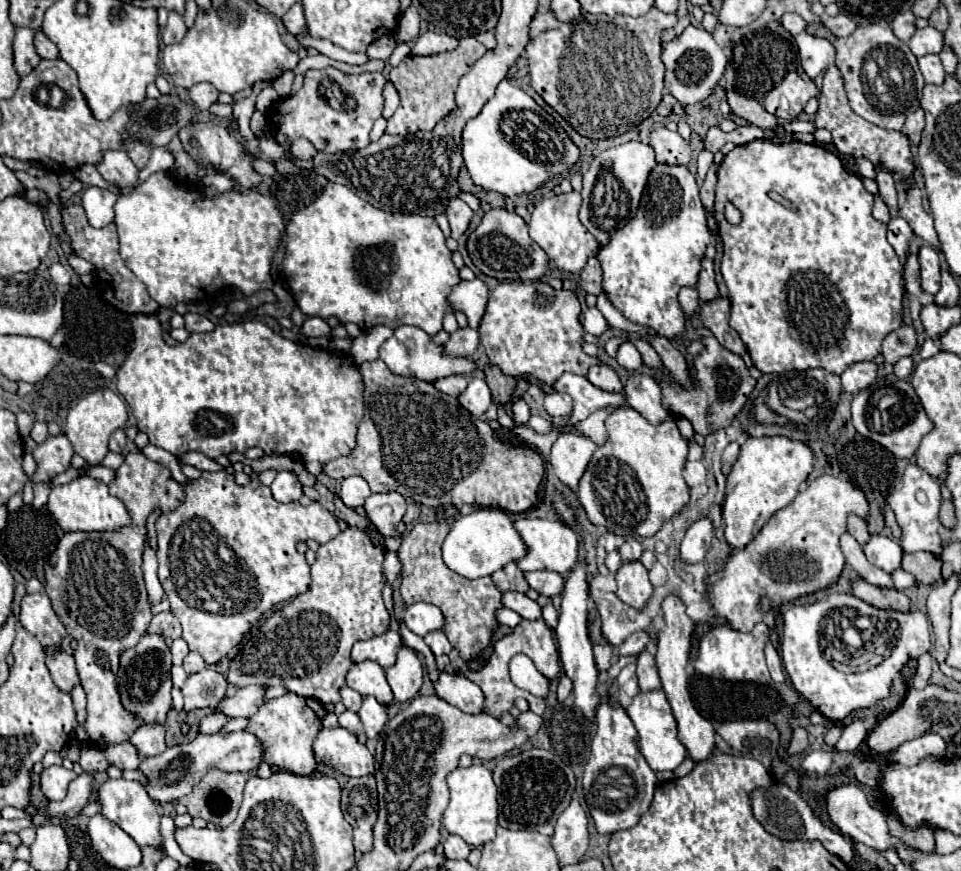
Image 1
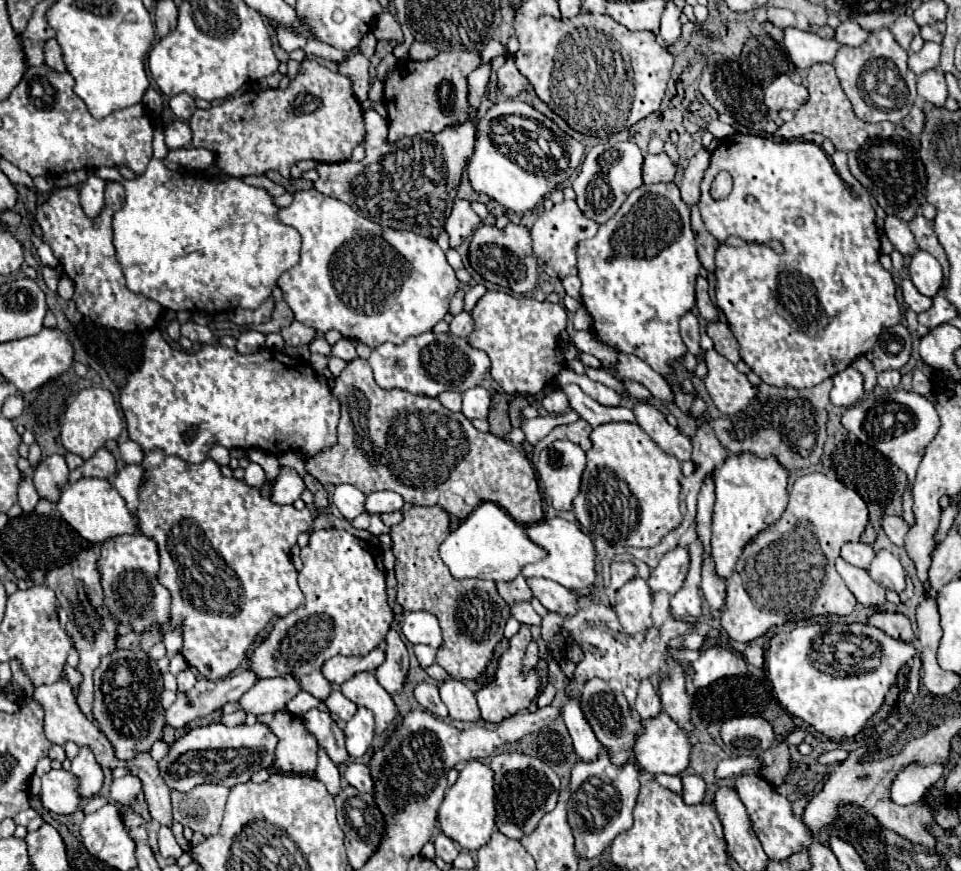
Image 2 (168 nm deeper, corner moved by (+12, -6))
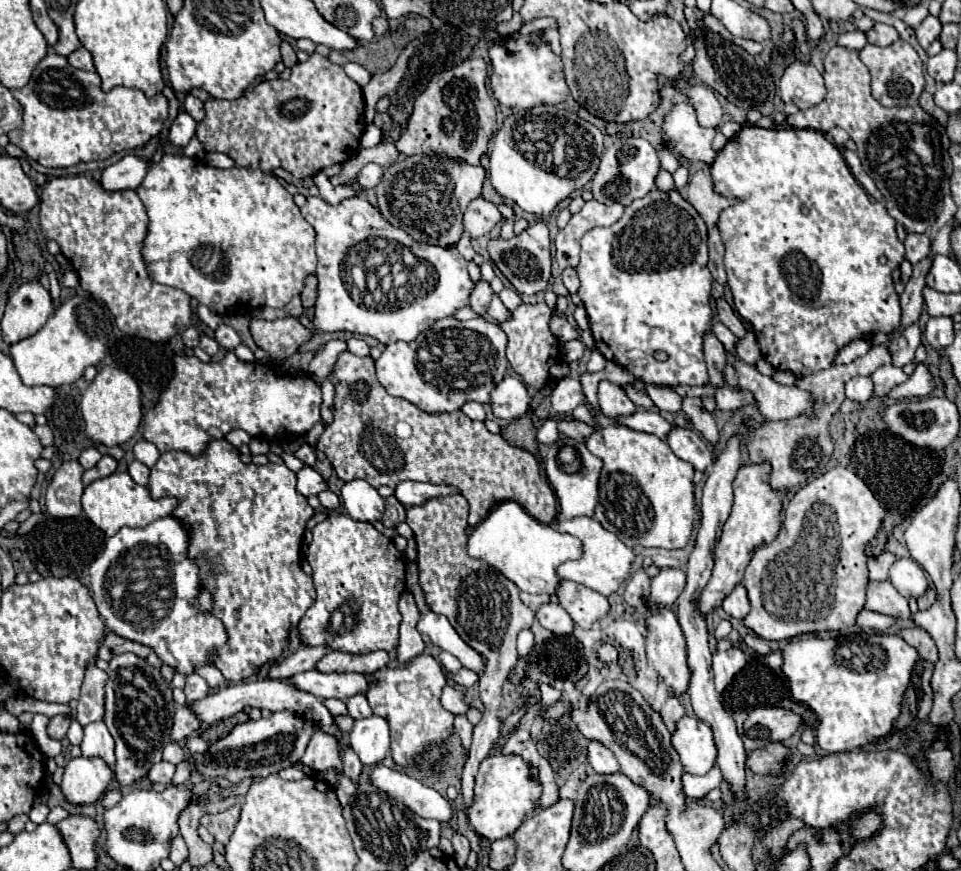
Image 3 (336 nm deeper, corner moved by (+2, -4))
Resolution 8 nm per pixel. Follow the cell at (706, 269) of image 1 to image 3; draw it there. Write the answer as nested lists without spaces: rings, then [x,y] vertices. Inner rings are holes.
[[[723,297],[715,299],[715,307],[717,307],[717,315],[721,319],[723,325],[727,325],[735,337],[743,337],[745,335],[745,327],[741,323],[741,319],[733,313],[733,309],[727,305],[727,301]]]

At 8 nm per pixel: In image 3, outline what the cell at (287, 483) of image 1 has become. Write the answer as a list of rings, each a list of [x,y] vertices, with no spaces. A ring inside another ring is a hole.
[[[303,467],[297,473],[297,491],[303,497],[311,497],[311,495],[319,495],[321,491],[327,489],[327,483],[323,481],[323,477],[313,469],[313,467]]]

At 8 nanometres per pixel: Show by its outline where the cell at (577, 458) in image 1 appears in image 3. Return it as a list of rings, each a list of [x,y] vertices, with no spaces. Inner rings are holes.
[[[559,439],[555,441],[551,447],[549,447],[549,453],[547,453],[547,459],[545,459],[545,473],[547,473],[547,479],[557,495],[557,501],[559,501],[559,513],[565,517],[565,519],[573,519],[573,517],[581,517],[581,515],[587,515],[587,517],[593,517],[593,507],[597,505],[597,487],[599,487],[599,473],[601,473],[601,459],[591,455],[589,449],[583,445],[583,443],[577,443],[573,439]],[[561,445],[571,445],[577,453],[579,453],[579,459],[581,459],[581,467],[577,473],[567,473],[563,471],[563,467],[559,465],[557,461],[557,451],[561,449]]]

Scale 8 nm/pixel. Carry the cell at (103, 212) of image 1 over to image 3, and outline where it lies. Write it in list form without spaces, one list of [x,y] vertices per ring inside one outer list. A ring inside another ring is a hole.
[[[125,155],[121,161],[109,165],[103,171],[101,185],[109,193],[115,193],[119,189],[137,189],[147,175],[147,169],[147,161],[135,155]]]

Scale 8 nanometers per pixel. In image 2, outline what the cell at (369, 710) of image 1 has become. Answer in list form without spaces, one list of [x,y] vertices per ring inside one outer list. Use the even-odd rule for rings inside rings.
[[[361,707],[353,715],[353,719],[347,721],[347,727],[343,733],[345,733],[345,747],[351,757],[359,759],[371,751],[371,743],[375,737],[373,729],[375,729],[373,715],[365,707]]]

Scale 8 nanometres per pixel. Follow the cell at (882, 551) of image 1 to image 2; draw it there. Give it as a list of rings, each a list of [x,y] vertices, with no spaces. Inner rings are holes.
[[[879,551],[869,567],[869,575],[881,587],[901,593],[905,589],[905,569],[901,567],[899,559],[889,551]]]

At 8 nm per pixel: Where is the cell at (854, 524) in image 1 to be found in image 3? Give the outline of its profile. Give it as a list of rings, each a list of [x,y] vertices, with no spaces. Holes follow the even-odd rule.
[[[883,551],[877,557],[867,559],[867,569],[869,569],[869,579],[871,581],[885,581],[889,577],[889,567],[895,563],[895,555],[889,551]]]

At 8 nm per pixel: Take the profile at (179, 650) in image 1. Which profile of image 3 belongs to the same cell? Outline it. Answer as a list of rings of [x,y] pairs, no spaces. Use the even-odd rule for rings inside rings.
[[[199,665],[199,667],[195,667],[195,671],[197,671],[211,687],[219,687],[219,685],[225,683],[223,675],[221,675],[219,669],[213,667],[213,665]]]

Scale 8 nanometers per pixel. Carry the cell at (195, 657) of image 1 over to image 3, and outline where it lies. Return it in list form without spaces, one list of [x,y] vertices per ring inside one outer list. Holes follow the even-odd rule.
[[[197,673],[187,675],[187,683],[185,683],[187,701],[199,701],[199,699],[203,699],[207,693],[209,693],[209,685],[207,685],[207,681],[205,681],[201,675],[197,675]]]

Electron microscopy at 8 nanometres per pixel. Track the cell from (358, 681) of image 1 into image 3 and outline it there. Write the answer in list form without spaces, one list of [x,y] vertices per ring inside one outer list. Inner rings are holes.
[[[429,655],[415,657],[411,663],[397,669],[379,669],[373,675],[369,689],[365,693],[375,715],[383,717],[391,729],[391,757],[397,765],[405,765],[411,761],[423,747],[441,743],[453,727],[453,713],[443,709],[439,697],[443,687],[447,685],[447,677],[437,663],[437,659]]]

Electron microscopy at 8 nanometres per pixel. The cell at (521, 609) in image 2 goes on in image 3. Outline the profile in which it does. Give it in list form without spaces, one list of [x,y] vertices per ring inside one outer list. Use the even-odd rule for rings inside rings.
[[[557,603],[541,605],[541,607],[535,611],[535,617],[537,617],[537,621],[539,621],[545,629],[553,631],[555,635],[567,635],[567,633],[571,633],[573,627],[575,627],[573,619],[571,619],[571,617],[567,615],[567,611],[565,611],[561,605],[557,605]]]

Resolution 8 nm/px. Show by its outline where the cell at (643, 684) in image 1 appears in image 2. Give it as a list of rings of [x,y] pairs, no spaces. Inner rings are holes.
[[[643,681],[641,683],[635,709],[641,715],[641,719],[653,719],[653,717],[657,717],[663,711],[661,709],[661,699],[659,699],[655,687],[651,685],[651,681]]]

